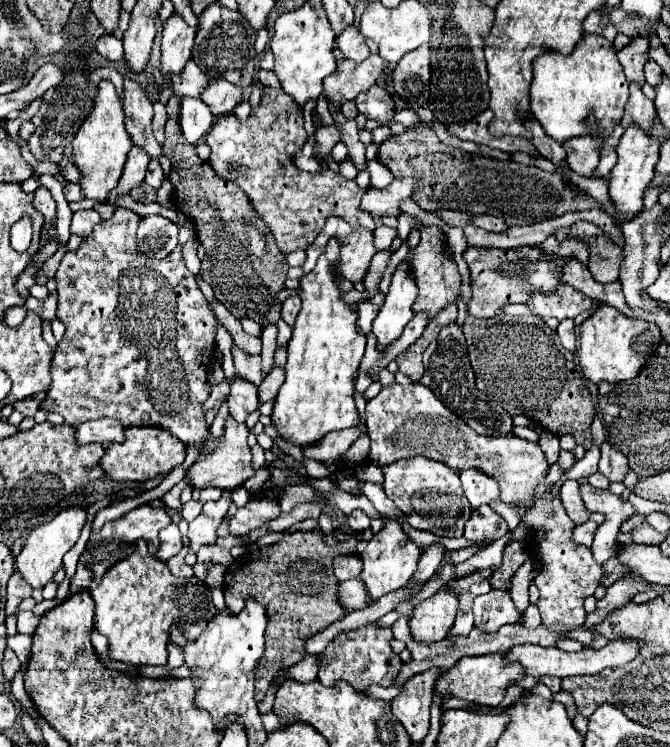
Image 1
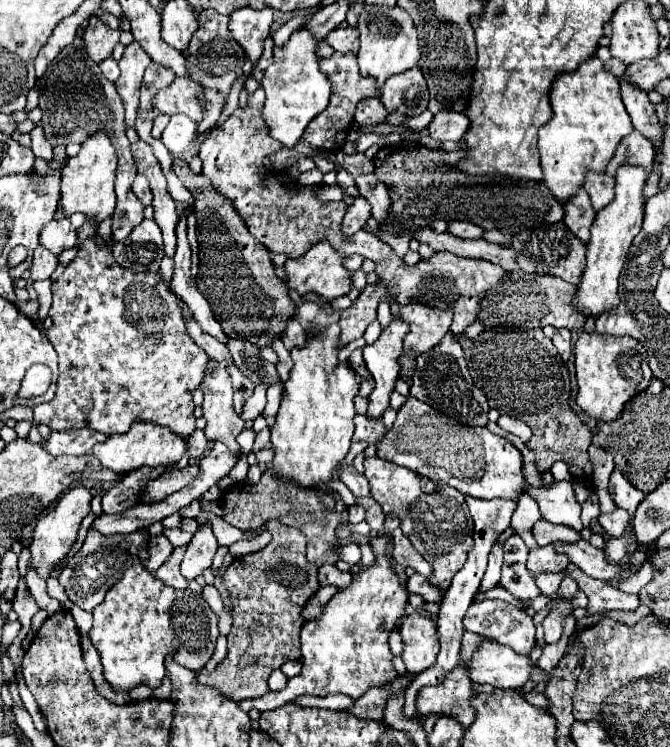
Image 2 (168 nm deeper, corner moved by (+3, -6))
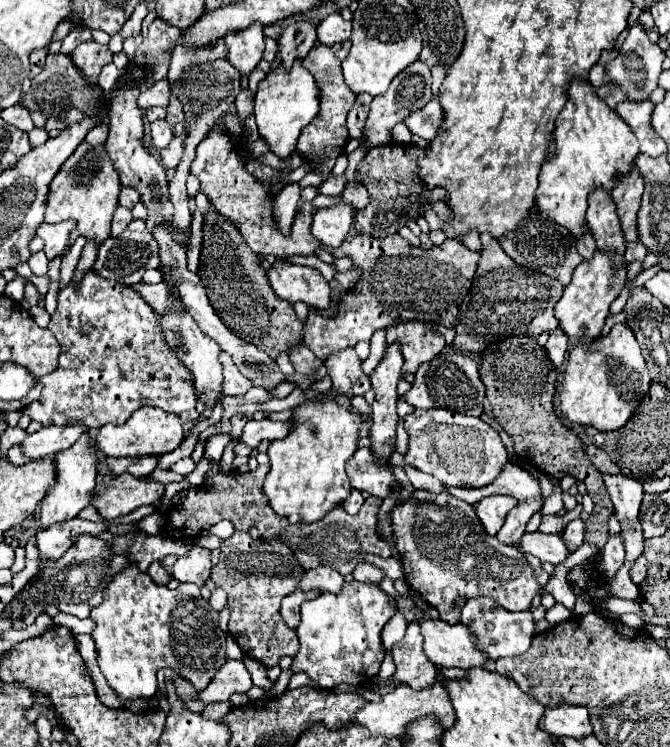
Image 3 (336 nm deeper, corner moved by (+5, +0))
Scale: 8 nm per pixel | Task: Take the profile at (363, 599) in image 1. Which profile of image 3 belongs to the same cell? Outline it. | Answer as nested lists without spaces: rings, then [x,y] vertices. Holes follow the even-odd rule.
[[[295,590],[293,594],[285,596],[285,600],[281,602],[281,616],[285,620],[285,624],[289,624],[289,628],[297,628],[299,624],[299,608],[305,600],[313,600],[319,596],[319,590]]]

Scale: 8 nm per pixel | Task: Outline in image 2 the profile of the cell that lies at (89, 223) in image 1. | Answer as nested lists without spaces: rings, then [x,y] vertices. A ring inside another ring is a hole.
[[[73,214],[71,218],[47,222],[47,226],[43,226],[41,230],[41,246],[55,256],[59,256],[67,248],[73,248],[77,242],[77,228],[83,226],[83,222],[83,214]]]

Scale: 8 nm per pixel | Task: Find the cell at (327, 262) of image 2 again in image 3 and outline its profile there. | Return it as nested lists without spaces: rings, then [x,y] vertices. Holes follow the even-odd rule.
[[[277,260],[267,274],[271,276],[271,286],[279,298],[291,304],[303,300],[307,306],[315,306],[319,310],[329,308],[331,288],[319,270]]]

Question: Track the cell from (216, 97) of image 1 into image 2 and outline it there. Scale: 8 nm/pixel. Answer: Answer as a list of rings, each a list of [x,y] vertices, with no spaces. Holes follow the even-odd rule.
[[[175,78],[153,98],[153,108],[167,116],[187,114],[191,120],[199,122],[203,118],[203,108],[199,106],[201,92],[203,90],[197,82],[189,78]]]

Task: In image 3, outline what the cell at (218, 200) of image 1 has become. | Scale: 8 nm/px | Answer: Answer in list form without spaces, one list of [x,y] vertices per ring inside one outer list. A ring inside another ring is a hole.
[[[217,210],[209,212],[203,222],[203,250],[199,260],[199,278],[207,290],[207,296],[217,316],[235,332],[241,340],[255,344],[271,358],[279,352],[287,352],[289,346],[301,342],[303,322],[297,318],[293,304],[275,296],[265,268],[261,268],[259,254],[253,254],[241,232]]]

